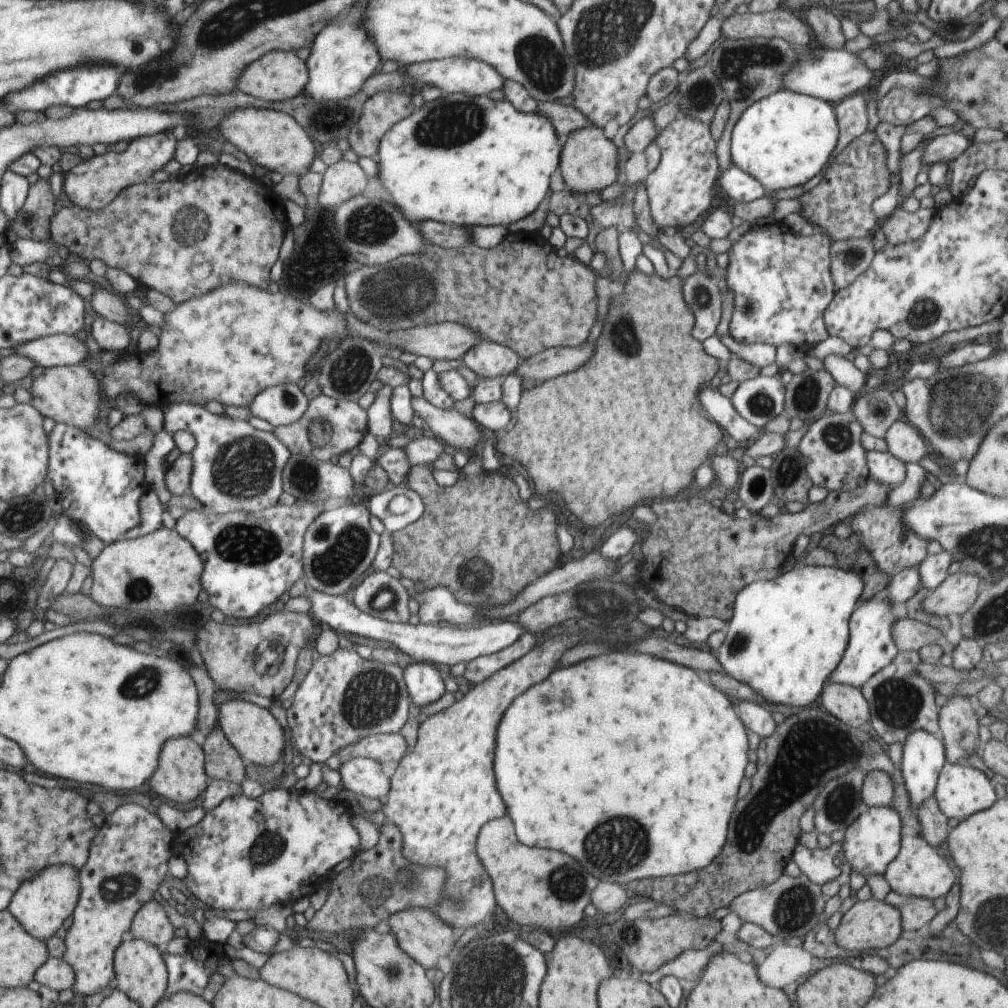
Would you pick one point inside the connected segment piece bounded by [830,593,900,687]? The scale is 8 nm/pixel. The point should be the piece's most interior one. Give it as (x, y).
(871, 647)

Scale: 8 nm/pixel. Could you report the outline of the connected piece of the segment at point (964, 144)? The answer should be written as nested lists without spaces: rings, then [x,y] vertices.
[[[948,132],[933,138],[923,152],[922,166],[926,170],[934,163],[940,161],[950,163],[970,146],[972,140],[962,132]]]

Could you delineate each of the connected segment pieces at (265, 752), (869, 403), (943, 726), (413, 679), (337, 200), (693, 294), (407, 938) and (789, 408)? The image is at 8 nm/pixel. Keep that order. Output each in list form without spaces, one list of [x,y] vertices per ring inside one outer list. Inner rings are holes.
[[[232,700],[218,706],[217,718],[226,738],[242,758],[258,766],[274,766],[280,762],[285,736],[280,723],[267,708],[245,700]]]
[[[880,389],[862,393],[852,412],[864,431],[883,439],[890,426],[903,417],[892,395]]]
[[[952,695],[939,710],[939,737],[945,744],[946,760],[955,763],[972,752],[980,752],[983,743],[978,736],[979,721],[970,699]]]
[[[432,663],[408,664],[403,675],[412,704],[420,708],[438,702],[445,692],[444,680]]]
[[[342,159],[328,166],[324,172],[317,194],[318,204],[321,207],[338,207],[352,197],[361,195],[369,179],[358,163]]]
[[[697,270],[683,282],[683,299],[696,320],[692,336],[704,342],[715,334],[722,314],[717,281]]]
[[[412,906],[399,913],[393,914],[387,920],[388,925],[400,948],[410,955],[416,962],[419,962],[425,969],[437,968],[438,958],[442,956],[451,957],[456,941],[460,935],[456,934],[455,928],[442,922],[442,919],[436,914],[435,910],[418,908]]]
[[[809,367],[800,374],[793,374],[790,382],[785,386],[784,412],[791,418],[799,418],[804,423],[811,424],[824,415],[827,400],[831,390],[836,386],[834,377],[826,369],[814,370]]]

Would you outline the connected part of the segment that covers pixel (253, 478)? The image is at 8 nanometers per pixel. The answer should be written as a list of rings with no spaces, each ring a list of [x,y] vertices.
[[[185,401],[170,402],[160,408],[165,432],[173,435],[178,430],[187,430],[196,439],[195,449],[190,453],[193,458],[193,469],[189,487],[190,493],[203,504],[206,511],[218,515],[240,511],[253,513],[274,506],[278,502],[280,494],[284,492],[282,471],[292,454],[273,432],[261,431],[248,421],[232,419],[227,415],[216,415],[202,405]]]

